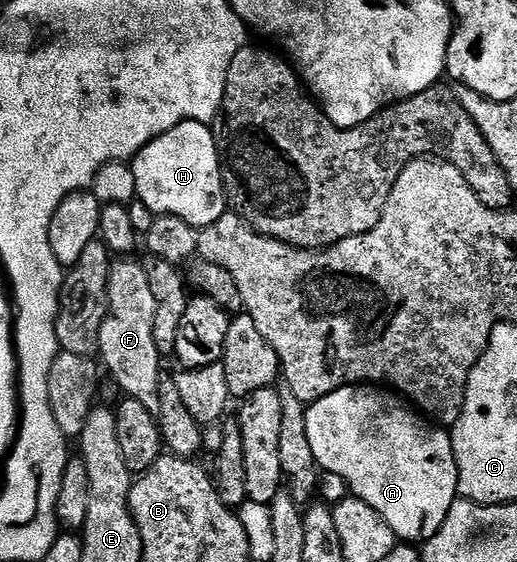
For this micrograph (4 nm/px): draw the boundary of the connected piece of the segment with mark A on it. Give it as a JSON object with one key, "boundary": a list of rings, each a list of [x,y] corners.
{"boundary":[[[370,383],[365,385],[345,385],[343,389],[332,391],[332,395],[324,395],[324,399],[314,401],[308,406],[306,418],[308,419],[308,443],[312,447],[312,455],[316,455],[316,463],[319,470],[332,475],[340,475],[340,479],[344,479],[344,483],[348,483],[351,494],[359,497],[364,503],[368,503],[368,507],[372,507],[372,511],[376,511],[376,515],[380,515],[380,519],[384,519],[384,523],[388,523],[388,527],[392,527],[395,538],[399,542],[425,543],[432,539],[432,535],[436,535],[436,531],[440,531],[440,527],[444,523],[452,503],[459,500],[458,468],[456,467],[456,455],[454,454],[454,438],[445,428],[431,423],[421,412],[411,408],[399,394],[389,388],[375,387]]]}

